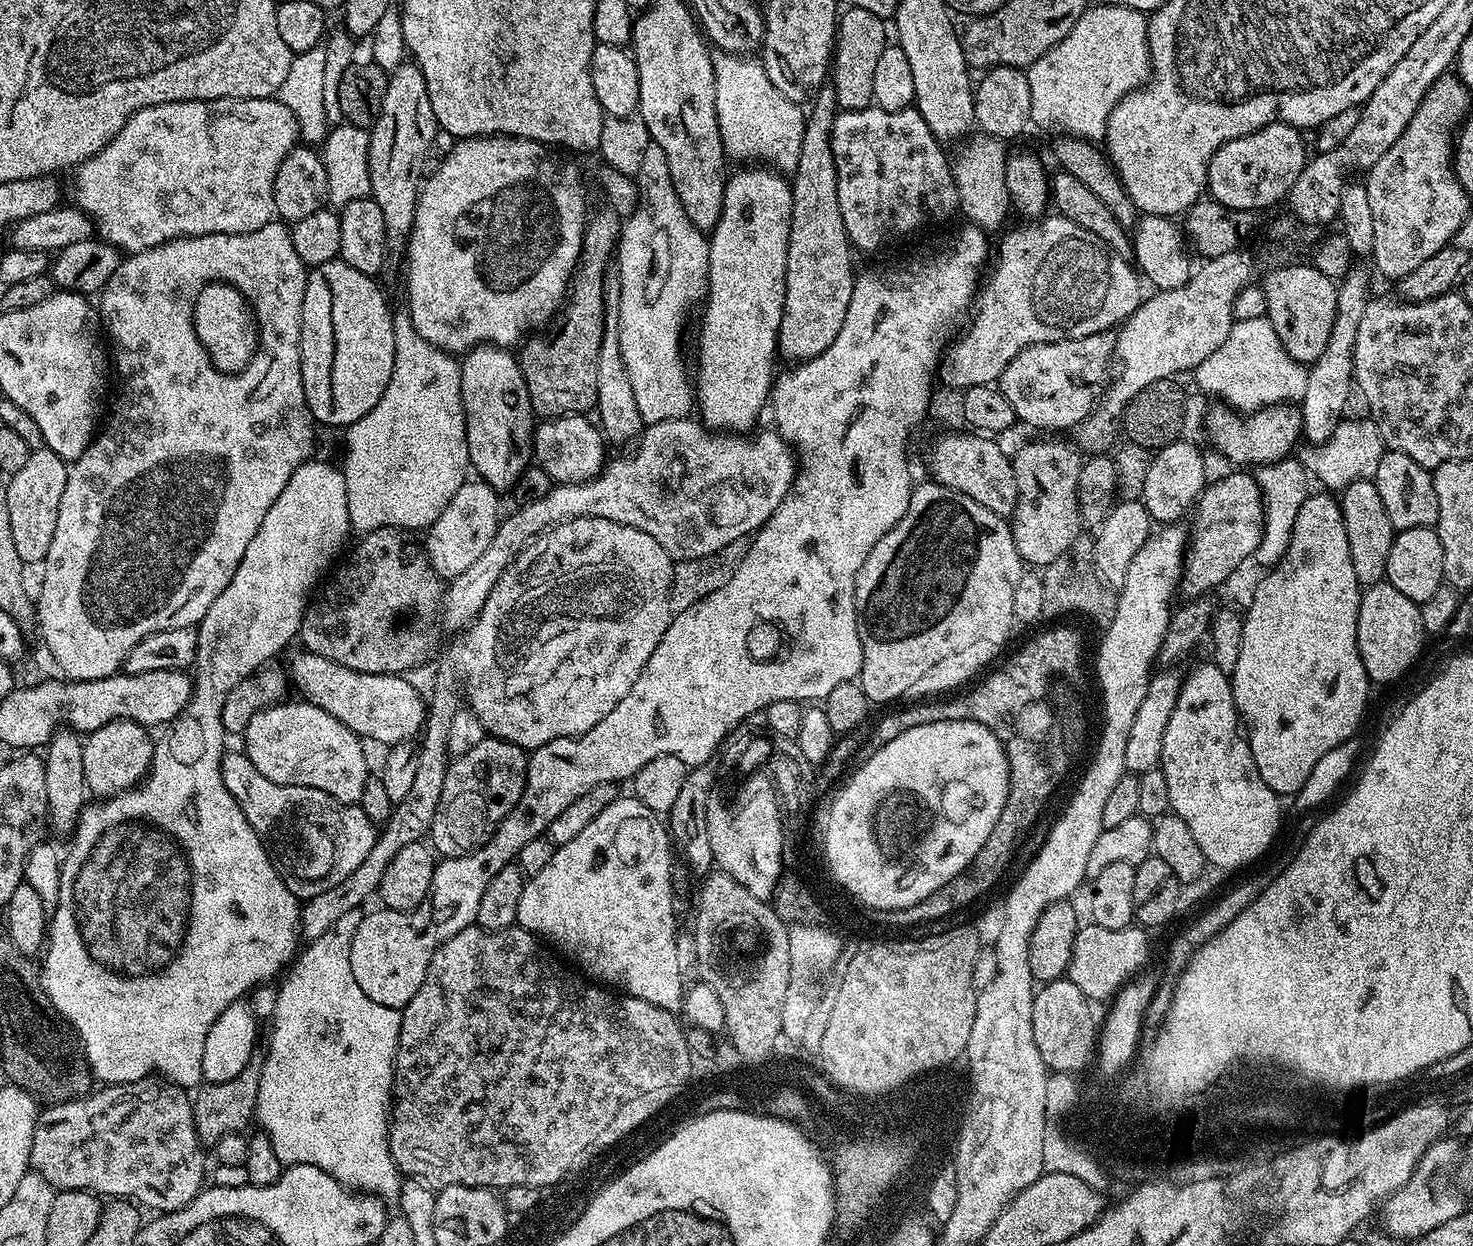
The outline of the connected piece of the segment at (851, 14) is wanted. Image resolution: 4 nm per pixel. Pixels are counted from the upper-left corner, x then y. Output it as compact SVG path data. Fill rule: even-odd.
M845 7L836 22L836 38L830 61L830 86L836 91L837 105L843 111L867 108L872 104L874 69L882 50L885 21L870 10Z

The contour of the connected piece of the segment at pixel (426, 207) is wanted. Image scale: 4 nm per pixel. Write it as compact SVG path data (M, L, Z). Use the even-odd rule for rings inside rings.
M467 137L459 139L438 168L423 181L416 200L414 222L406 245L408 256L408 313L414 328L426 342L438 346L444 352L468 354L481 344L494 344L498 348L511 349L519 345L533 330L547 325L559 313L572 282L572 272L580 257L584 237L584 225L590 215L588 200L584 197L584 180L572 164L563 164L551 147L536 140L520 137Z

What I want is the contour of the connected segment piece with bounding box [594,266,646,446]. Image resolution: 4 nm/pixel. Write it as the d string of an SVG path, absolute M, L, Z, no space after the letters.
M615 266L606 270L604 279L604 333L598 346L598 394L595 415L600 415L598 427L607 443L628 446L644 431L646 419L638 414L638 401L634 398L634 386L630 386L630 374L626 374L626 362L622 362L622 346L618 342L618 298L621 297L620 272Z

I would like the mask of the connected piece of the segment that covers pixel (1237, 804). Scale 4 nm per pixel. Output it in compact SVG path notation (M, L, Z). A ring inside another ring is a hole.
M1211 662L1200 664L1187 677L1183 677L1180 693L1176 699L1174 710L1170 714L1170 722L1166 722L1166 734L1162 738L1162 754L1160 755L1159 768L1166 774L1166 786L1170 789L1170 809L1186 826L1190 826L1190 834L1194 834L1198 847L1202 850L1205 861L1216 868L1244 868L1252 864L1276 840L1276 831L1280 828L1280 803L1281 797L1266 782L1262 782L1262 774L1258 774L1258 766L1254 766L1254 754L1250 750L1245 733L1242 731L1242 721L1236 711L1232 682L1229 673L1218 670L1218 666Z

